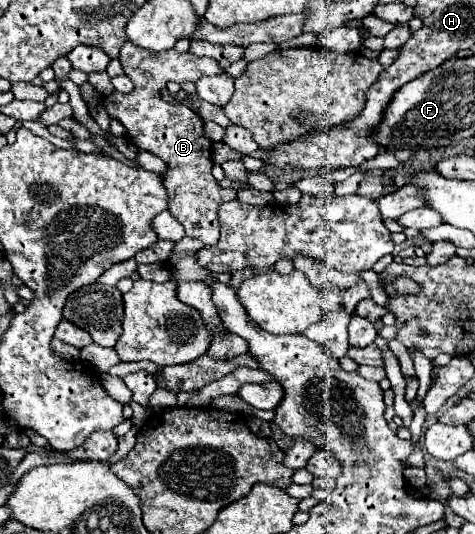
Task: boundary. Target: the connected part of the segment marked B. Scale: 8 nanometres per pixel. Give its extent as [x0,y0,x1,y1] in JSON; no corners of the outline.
[102,42,236,246]

